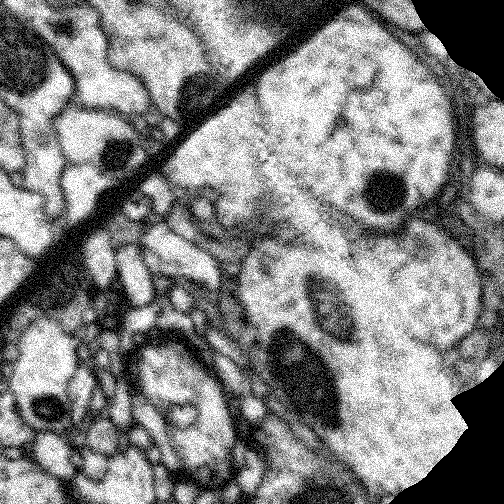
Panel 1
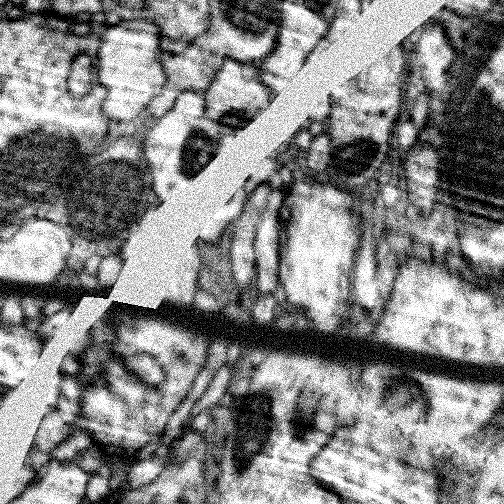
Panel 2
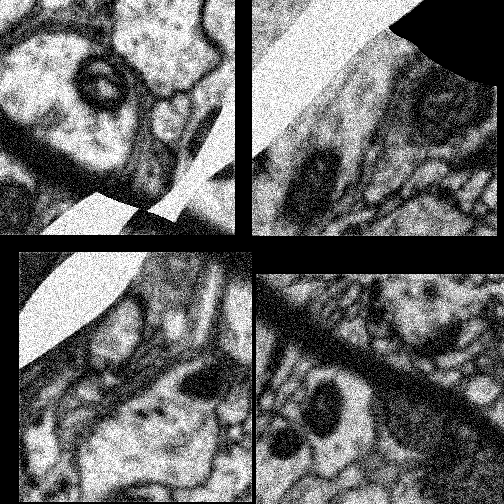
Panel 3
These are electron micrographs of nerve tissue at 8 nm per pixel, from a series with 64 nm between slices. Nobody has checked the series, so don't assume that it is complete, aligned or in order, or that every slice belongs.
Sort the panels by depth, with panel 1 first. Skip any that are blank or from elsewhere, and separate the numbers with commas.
1, 2, 3

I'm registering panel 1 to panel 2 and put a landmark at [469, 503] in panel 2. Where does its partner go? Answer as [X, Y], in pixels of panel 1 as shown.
[479, 218]

